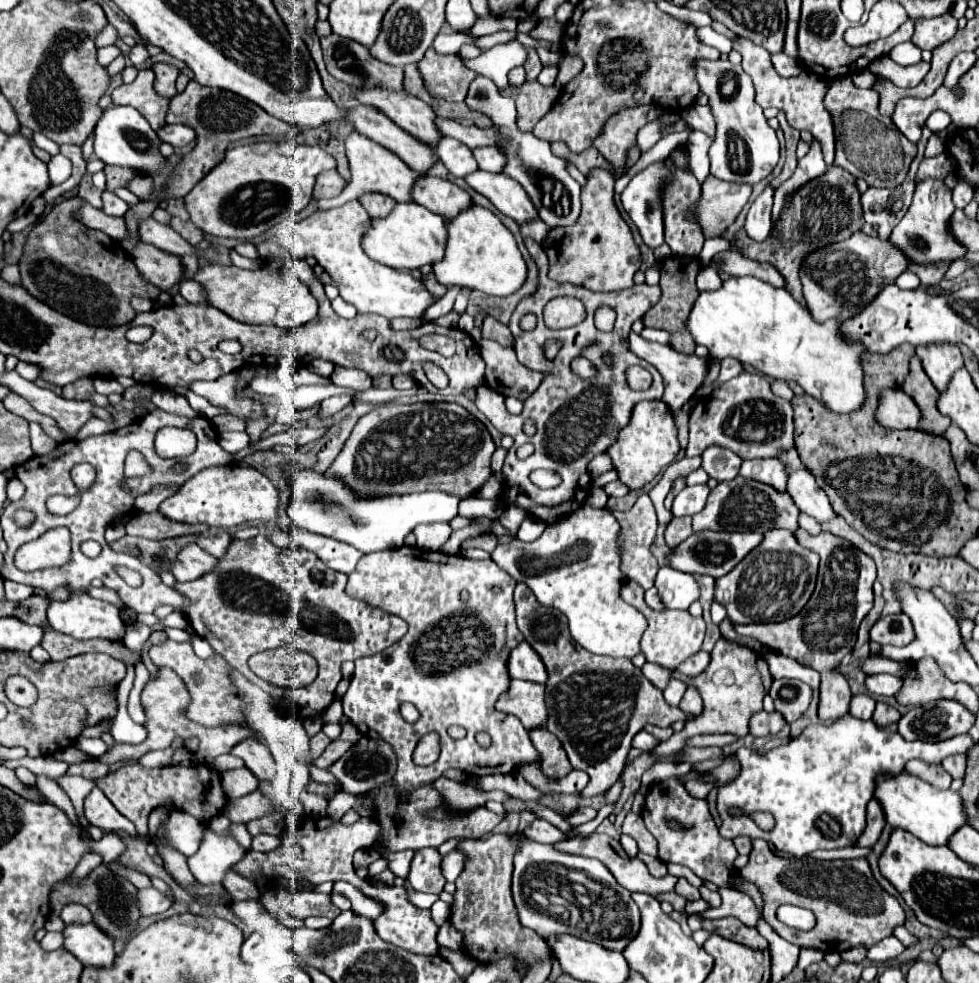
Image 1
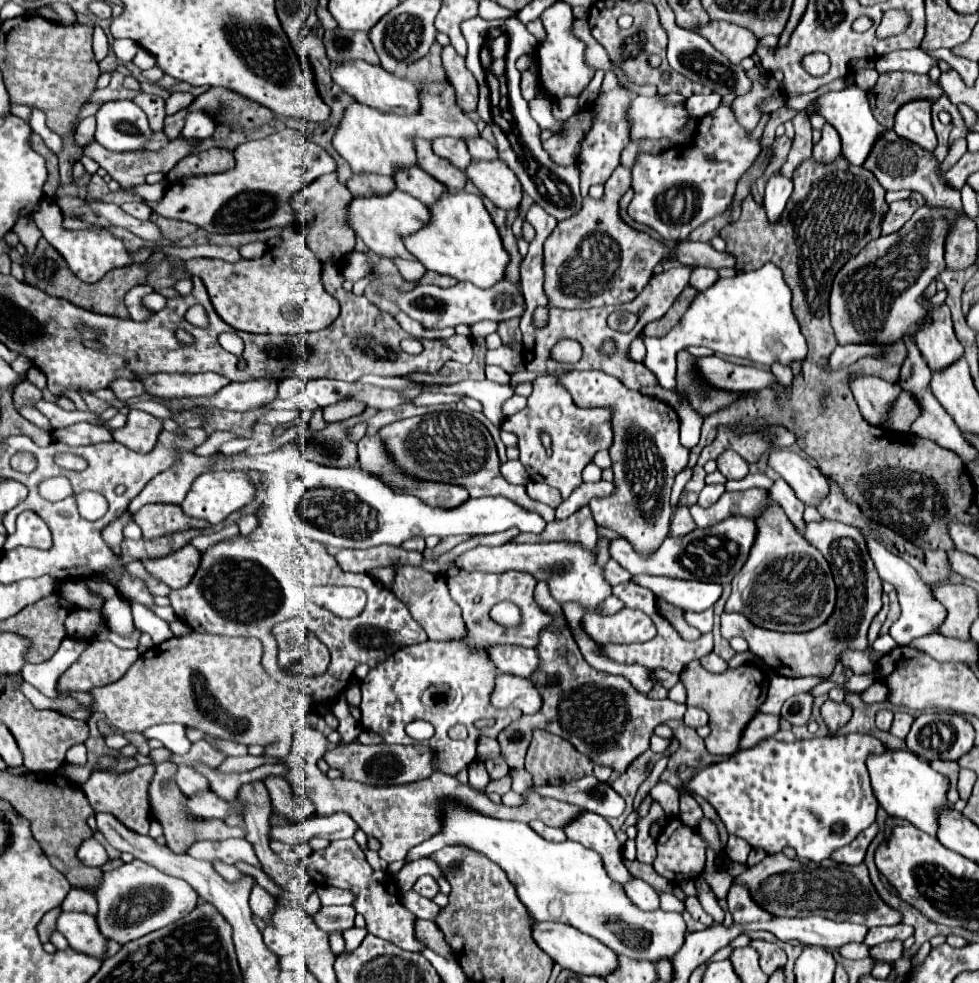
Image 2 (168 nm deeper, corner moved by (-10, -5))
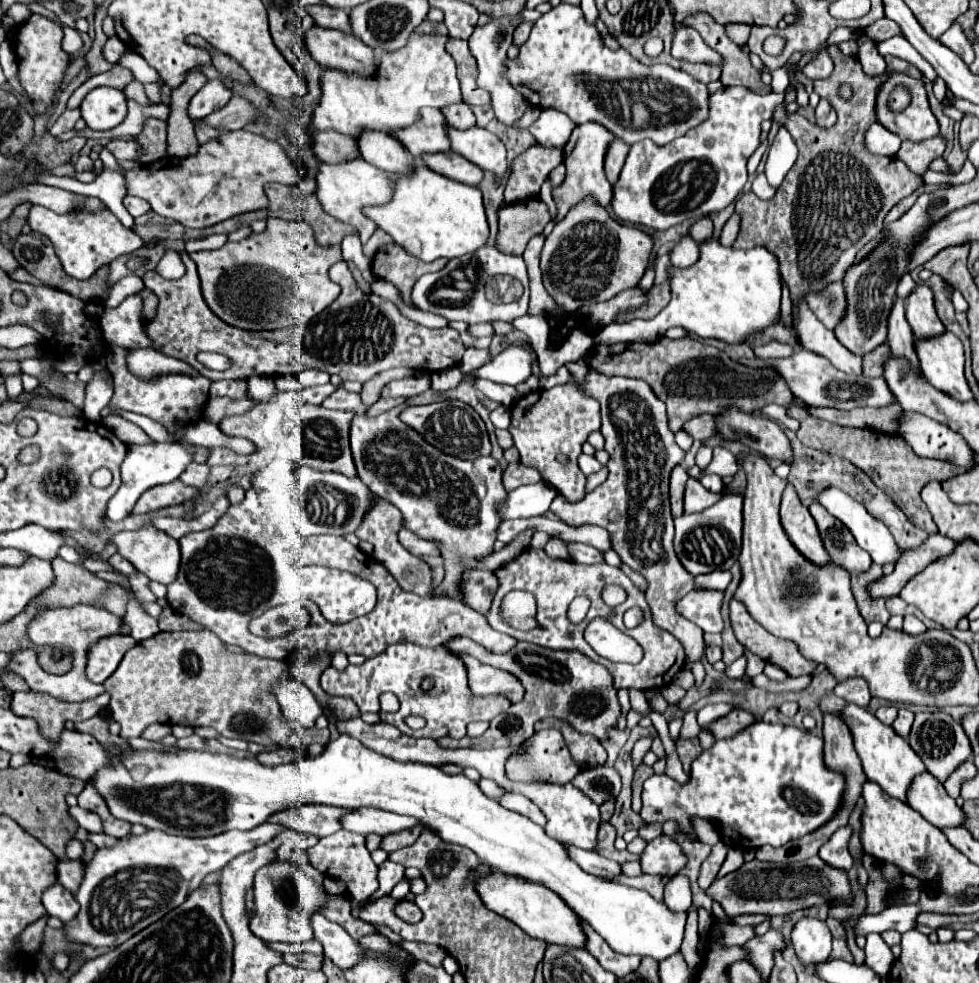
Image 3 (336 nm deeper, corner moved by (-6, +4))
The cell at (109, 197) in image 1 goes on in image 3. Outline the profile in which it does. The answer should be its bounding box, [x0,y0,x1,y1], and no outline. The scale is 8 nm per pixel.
[122,196,150,218]

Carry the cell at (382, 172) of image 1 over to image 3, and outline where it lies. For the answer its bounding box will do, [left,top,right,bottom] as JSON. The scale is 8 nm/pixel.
[312,34,462,136]

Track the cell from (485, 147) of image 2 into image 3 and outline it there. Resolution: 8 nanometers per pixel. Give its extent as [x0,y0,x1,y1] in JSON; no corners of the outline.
[440,102,476,130]

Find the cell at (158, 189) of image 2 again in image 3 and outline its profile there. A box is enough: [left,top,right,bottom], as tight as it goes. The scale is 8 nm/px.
[36,148,126,222]

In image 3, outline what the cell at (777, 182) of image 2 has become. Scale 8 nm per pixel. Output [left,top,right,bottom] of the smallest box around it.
[766,126,798,188]

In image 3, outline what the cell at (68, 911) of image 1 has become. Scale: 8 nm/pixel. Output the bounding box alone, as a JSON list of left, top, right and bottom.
[56,860,84,890]

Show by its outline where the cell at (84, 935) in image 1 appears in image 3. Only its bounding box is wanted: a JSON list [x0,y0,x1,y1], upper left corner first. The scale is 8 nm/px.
[42,882,78,922]

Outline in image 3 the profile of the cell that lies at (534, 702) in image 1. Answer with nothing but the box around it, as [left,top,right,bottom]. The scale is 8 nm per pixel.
[454,652,522,702]

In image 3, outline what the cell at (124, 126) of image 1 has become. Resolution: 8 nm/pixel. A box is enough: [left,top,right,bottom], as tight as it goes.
[80,88,126,130]

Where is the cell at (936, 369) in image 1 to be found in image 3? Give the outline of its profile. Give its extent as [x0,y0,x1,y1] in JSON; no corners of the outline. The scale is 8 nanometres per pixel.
[906,282,946,338]

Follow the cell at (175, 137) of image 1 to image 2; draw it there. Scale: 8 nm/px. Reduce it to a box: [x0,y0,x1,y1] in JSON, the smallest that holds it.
[180,113,216,139]

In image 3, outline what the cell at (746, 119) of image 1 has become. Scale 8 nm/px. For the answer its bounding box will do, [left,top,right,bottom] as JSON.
[672,28,722,62]

